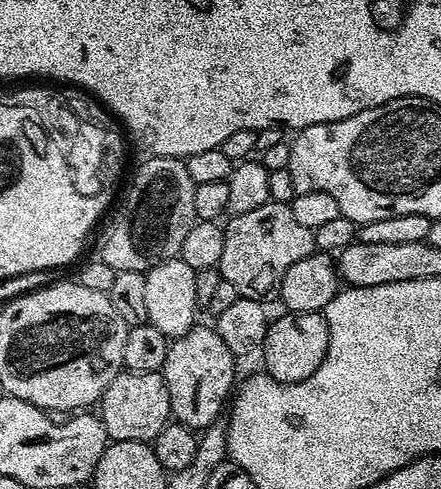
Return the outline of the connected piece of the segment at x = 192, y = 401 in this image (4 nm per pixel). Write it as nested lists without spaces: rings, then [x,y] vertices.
[[[195,325],[188,333],[173,340],[160,372],[168,385],[171,416],[196,433],[219,422],[221,415],[218,414],[221,411],[223,414],[236,387],[234,363],[236,356],[228,349],[228,345],[224,345],[220,333],[213,326]]]

